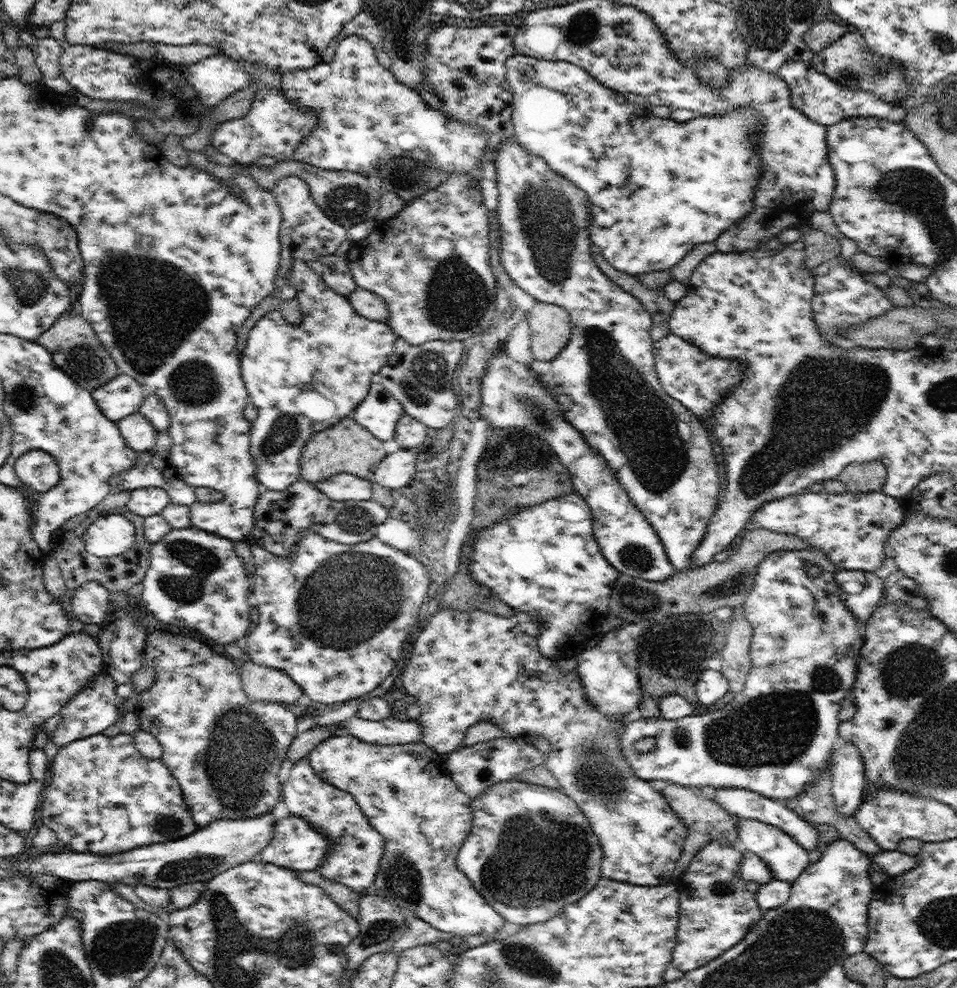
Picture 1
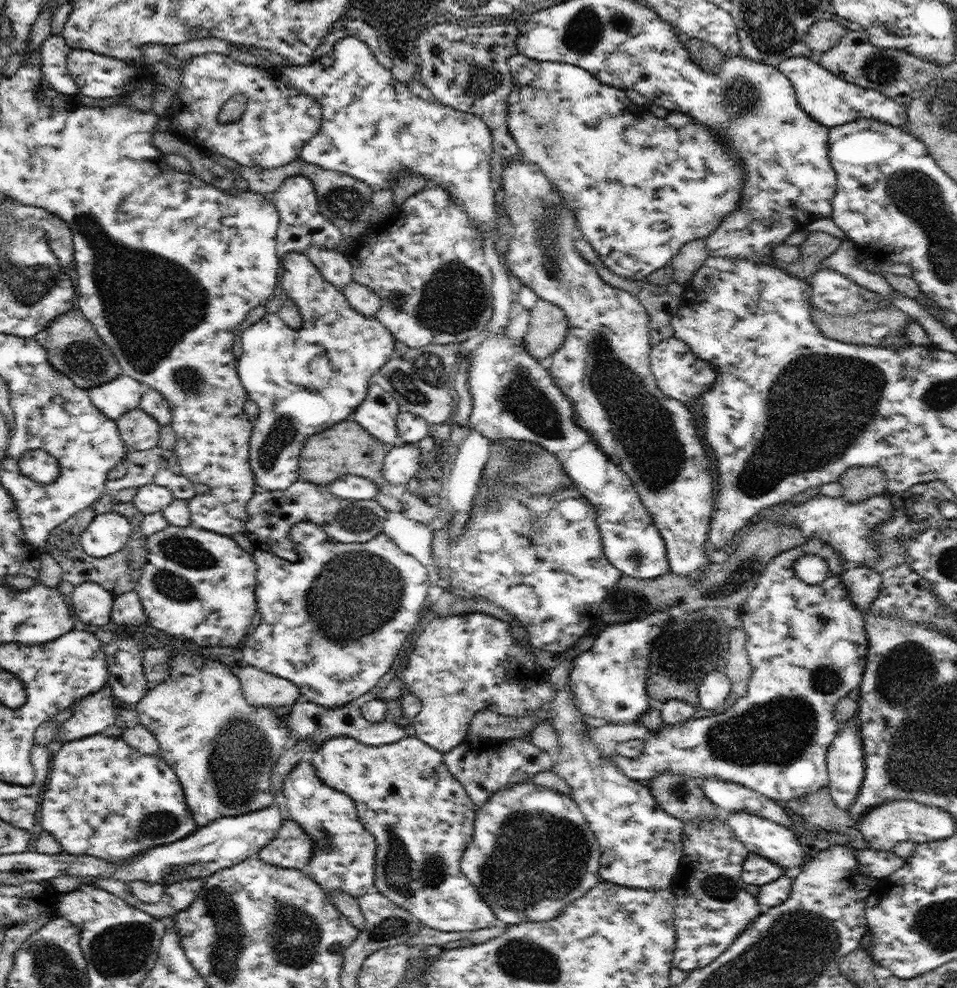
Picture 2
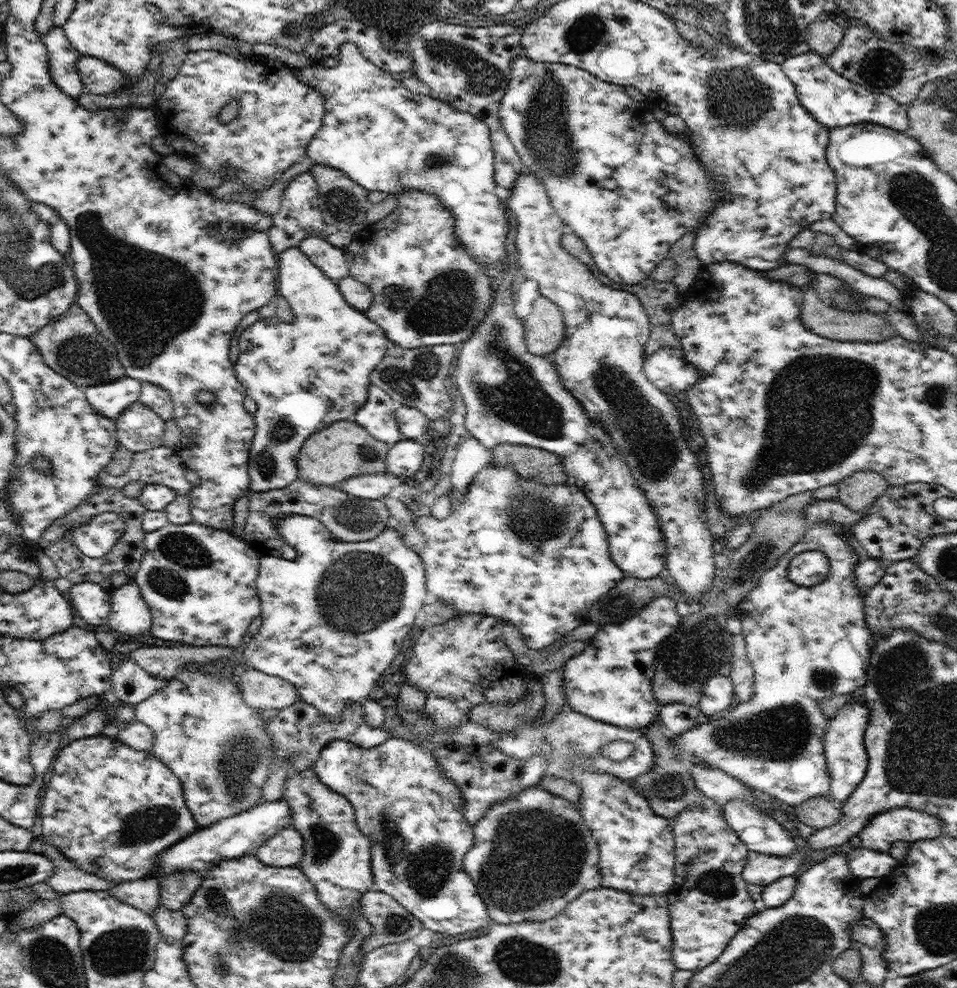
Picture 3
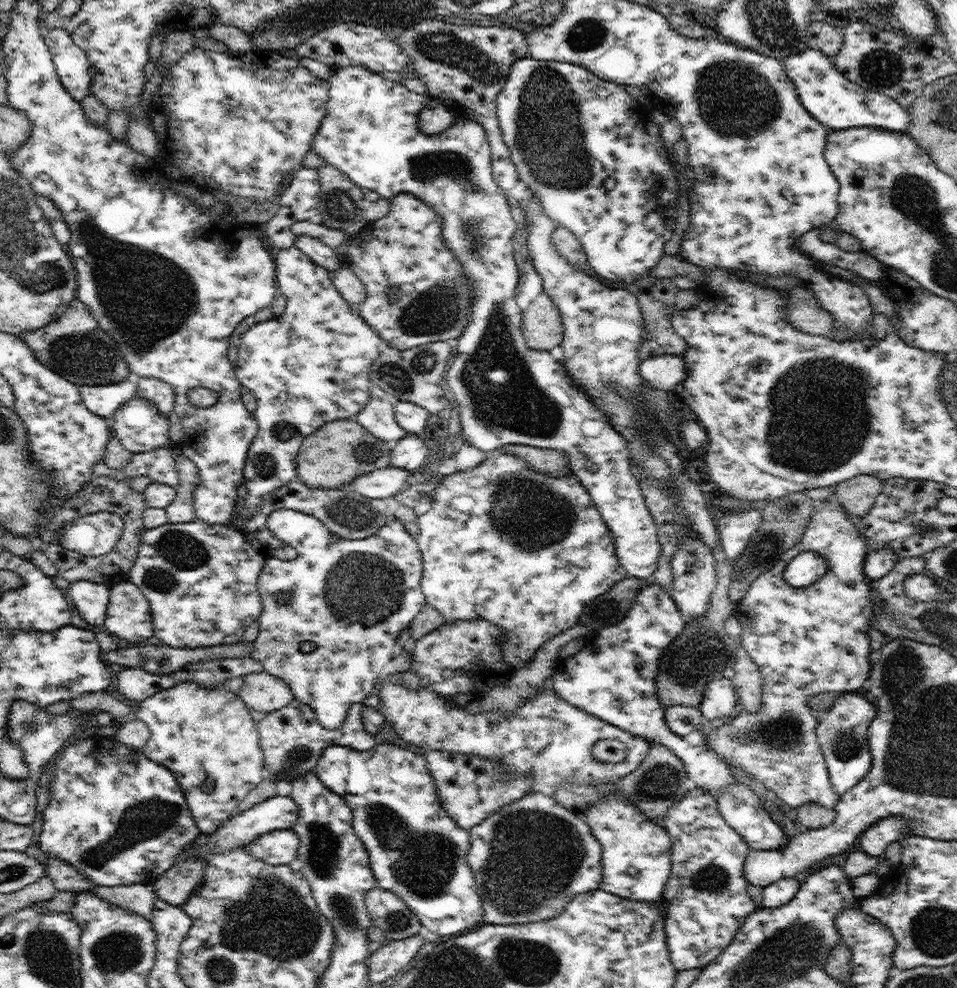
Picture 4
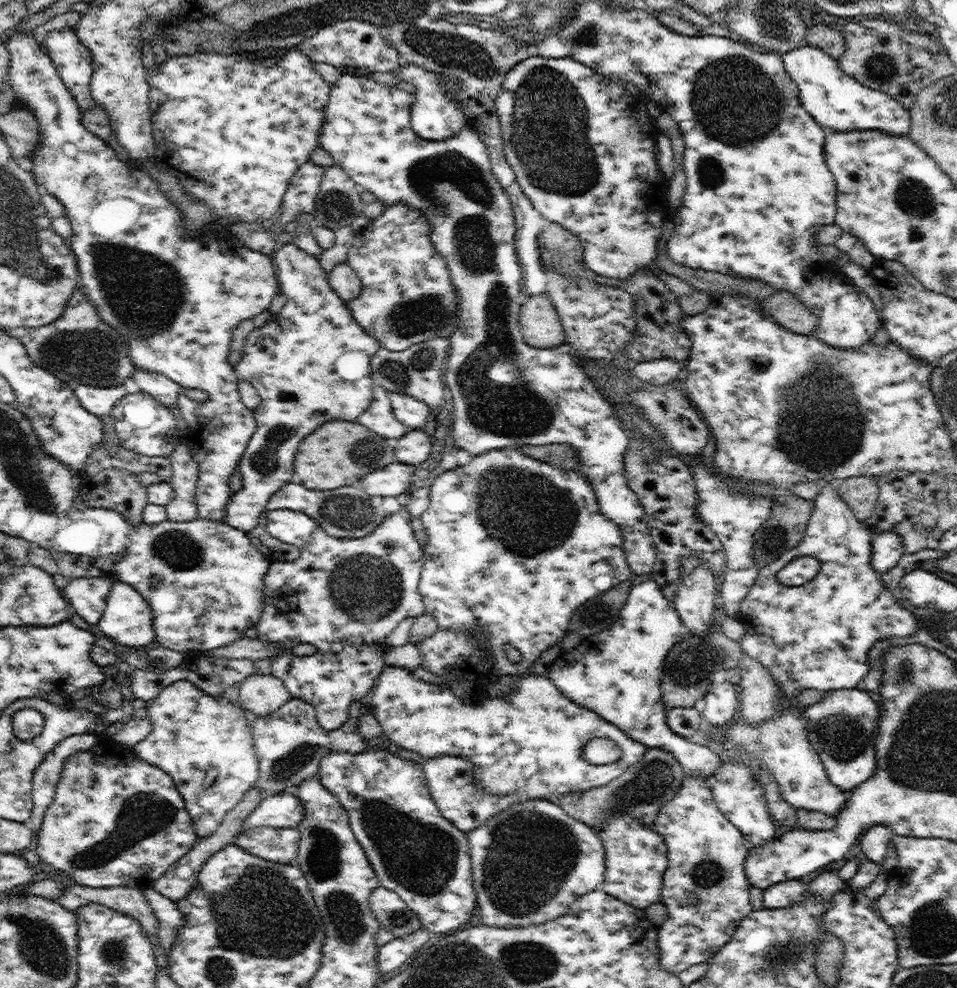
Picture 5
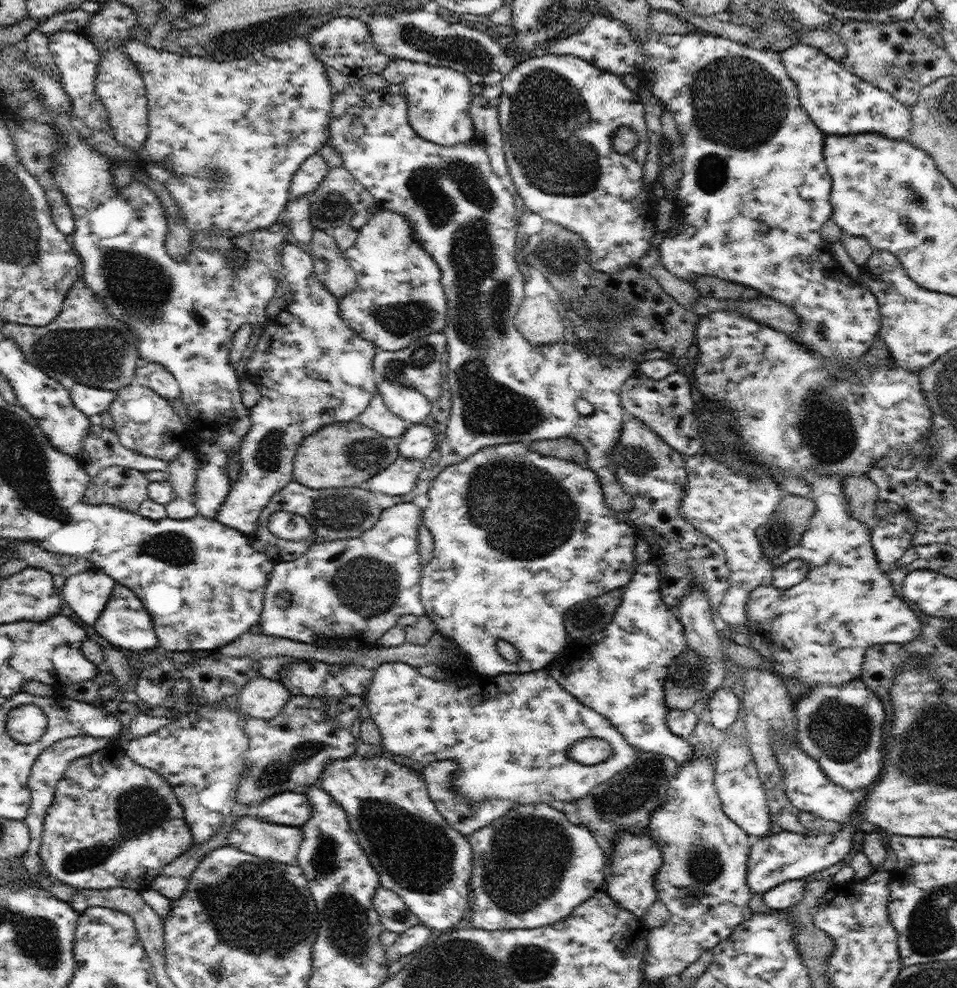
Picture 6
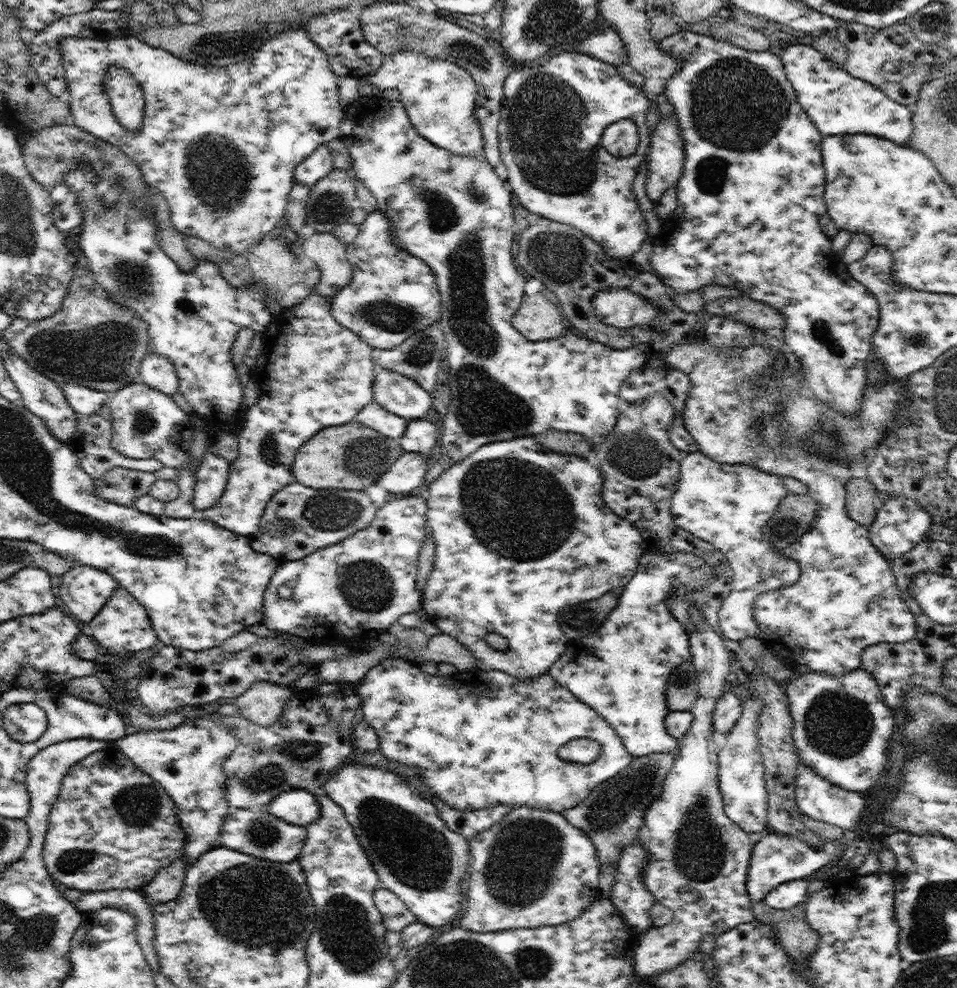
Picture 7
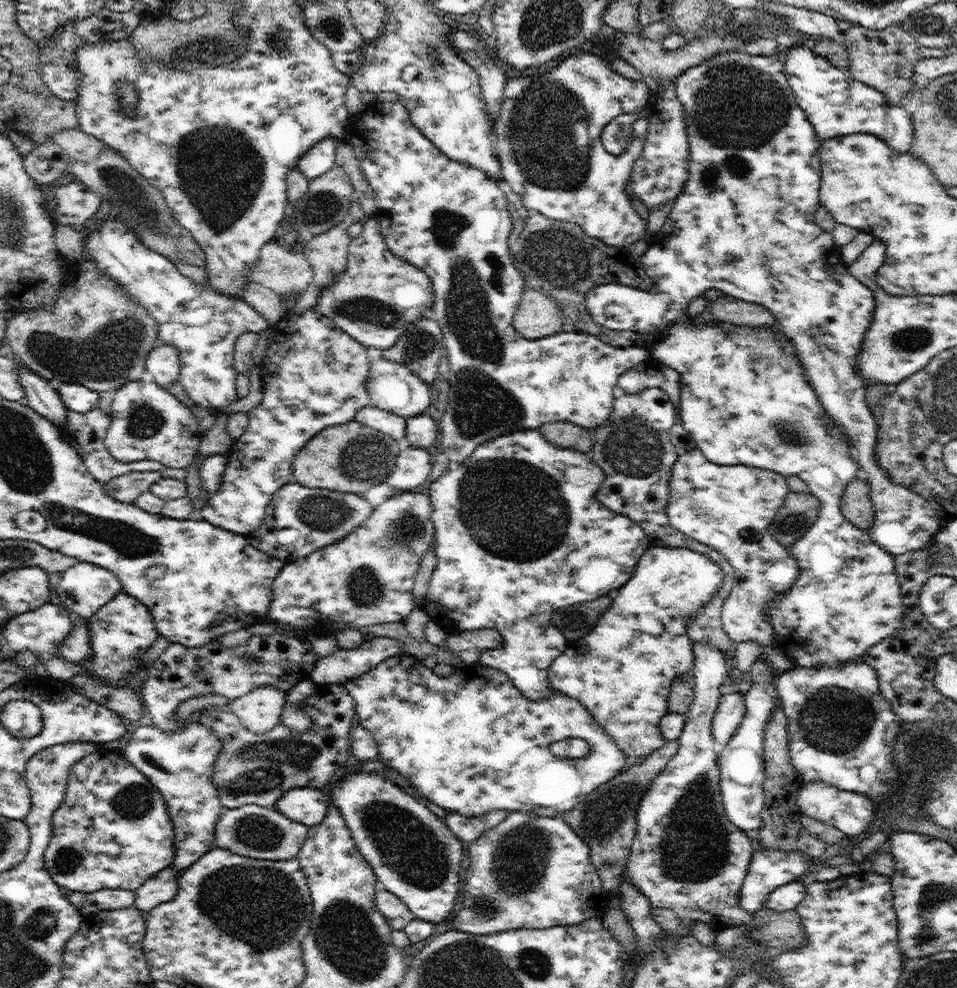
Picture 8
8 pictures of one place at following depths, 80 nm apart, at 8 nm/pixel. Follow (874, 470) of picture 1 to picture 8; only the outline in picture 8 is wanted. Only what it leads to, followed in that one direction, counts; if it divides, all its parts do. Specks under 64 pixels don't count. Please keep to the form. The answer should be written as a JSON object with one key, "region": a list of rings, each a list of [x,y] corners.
{"region":[[[858,477],[846,486],[841,498],[842,514],[858,528],[868,530],[874,522],[875,512],[870,498],[870,485]]]}

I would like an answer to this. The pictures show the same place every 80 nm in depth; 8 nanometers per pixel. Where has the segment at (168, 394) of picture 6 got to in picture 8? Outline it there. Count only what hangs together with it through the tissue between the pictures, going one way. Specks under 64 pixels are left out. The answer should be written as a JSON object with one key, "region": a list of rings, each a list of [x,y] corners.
{"region":[[[157,343],[145,362],[145,371],[154,377],[155,383],[166,389],[169,384],[176,382],[180,372],[180,353],[170,347]]]}

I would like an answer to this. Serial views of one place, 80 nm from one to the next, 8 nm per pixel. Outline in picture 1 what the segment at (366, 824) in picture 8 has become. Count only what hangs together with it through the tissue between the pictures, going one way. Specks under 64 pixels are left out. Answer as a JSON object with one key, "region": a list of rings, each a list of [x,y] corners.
{"region":[[[338,734],[327,738],[317,744],[306,756],[309,763],[314,768],[314,772],[327,783],[332,784],[340,790],[349,792],[354,800],[358,803],[358,806],[362,809],[362,812],[367,816],[368,822],[372,824],[372,828],[378,831],[384,839],[385,851],[380,860],[380,868],[374,881],[374,887],[377,892],[382,896],[386,897],[392,904],[398,907],[405,907],[410,912],[416,915],[418,918],[424,920],[437,928],[442,932],[451,932],[455,936],[463,937],[470,936],[470,934],[482,934],[486,938],[495,938],[496,932],[504,926],[506,920],[504,920],[501,914],[498,914],[494,907],[486,902],[486,899],[472,886],[471,880],[457,867],[456,855],[462,846],[462,843],[467,839],[468,833],[472,829],[472,807],[471,798],[462,792],[457,784],[449,777],[449,770],[447,762],[443,755],[436,752],[430,745],[424,744],[424,741],[420,742],[409,742],[408,744],[370,744],[362,742],[360,739],[356,739],[355,736],[350,734]]]}

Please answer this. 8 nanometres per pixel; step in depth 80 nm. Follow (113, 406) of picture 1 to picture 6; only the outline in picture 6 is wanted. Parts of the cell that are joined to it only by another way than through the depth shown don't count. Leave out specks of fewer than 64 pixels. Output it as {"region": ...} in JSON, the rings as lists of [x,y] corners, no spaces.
{"region":[[[74,385],[69,391],[75,407],[93,419],[98,419],[101,413],[107,411],[117,395],[116,391],[86,385]]]}

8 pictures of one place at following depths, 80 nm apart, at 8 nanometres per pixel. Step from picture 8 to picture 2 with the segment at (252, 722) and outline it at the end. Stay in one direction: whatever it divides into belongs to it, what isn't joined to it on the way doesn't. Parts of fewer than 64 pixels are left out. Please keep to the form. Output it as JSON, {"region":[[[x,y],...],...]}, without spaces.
{"region":[[[240,665],[236,675],[248,704],[272,708],[292,706],[300,698],[300,691],[292,682],[255,666]]]}

